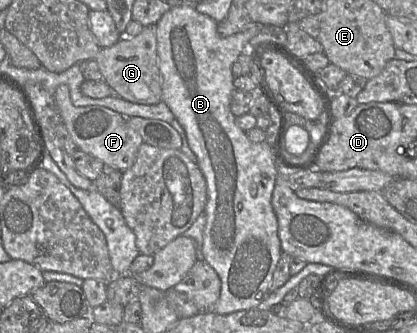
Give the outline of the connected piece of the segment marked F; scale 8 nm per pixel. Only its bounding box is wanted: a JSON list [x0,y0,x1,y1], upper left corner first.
[54,84,143,172]

